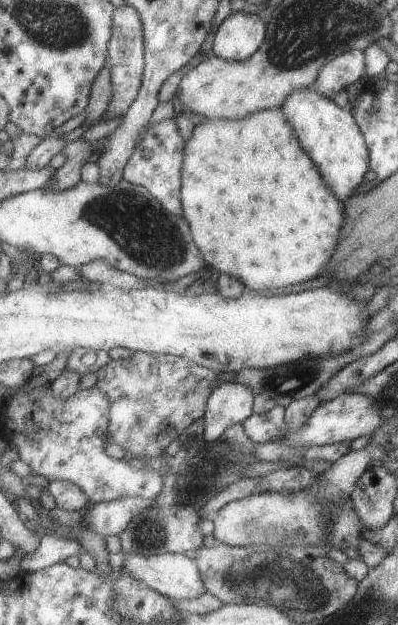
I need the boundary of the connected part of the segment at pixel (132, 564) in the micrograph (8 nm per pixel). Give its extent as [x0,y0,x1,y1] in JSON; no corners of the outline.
[123,551,209,600]

